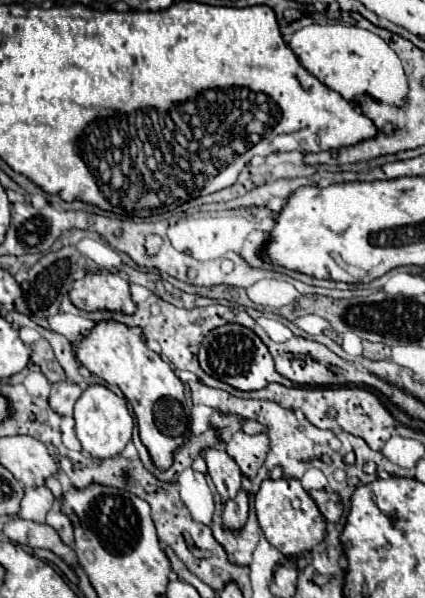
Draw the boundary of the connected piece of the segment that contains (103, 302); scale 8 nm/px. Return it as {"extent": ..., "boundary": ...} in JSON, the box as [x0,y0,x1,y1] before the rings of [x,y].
{"extent":[70,272,136,314],"boundary":[[[104,272],[104,274],[86,274],[76,280],[70,290],[70,300],[76,308],[86,312],[110,310],[134,314],[136,304],[130,298],[128,280],[120,274]]]}

